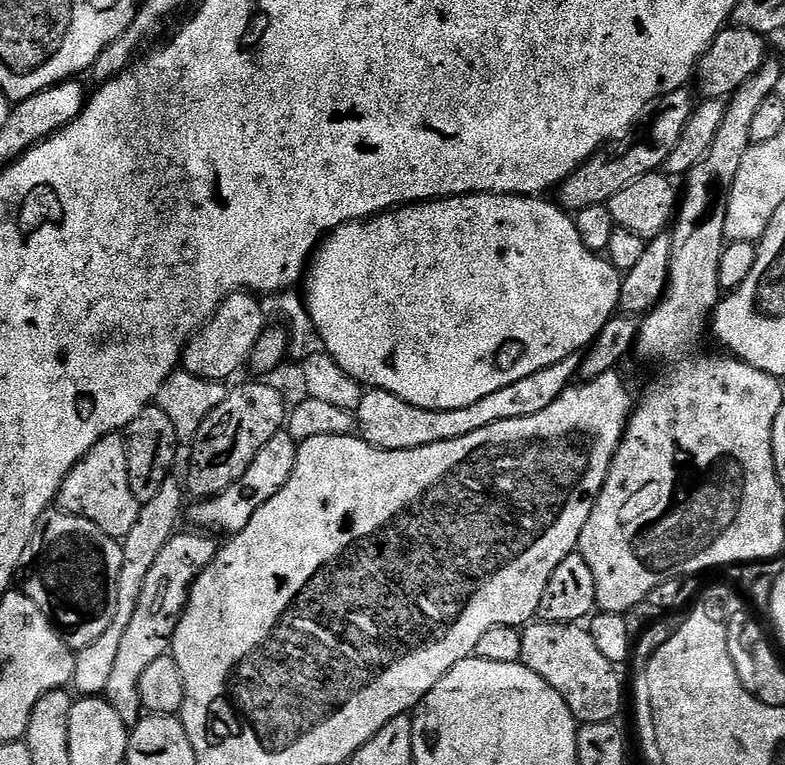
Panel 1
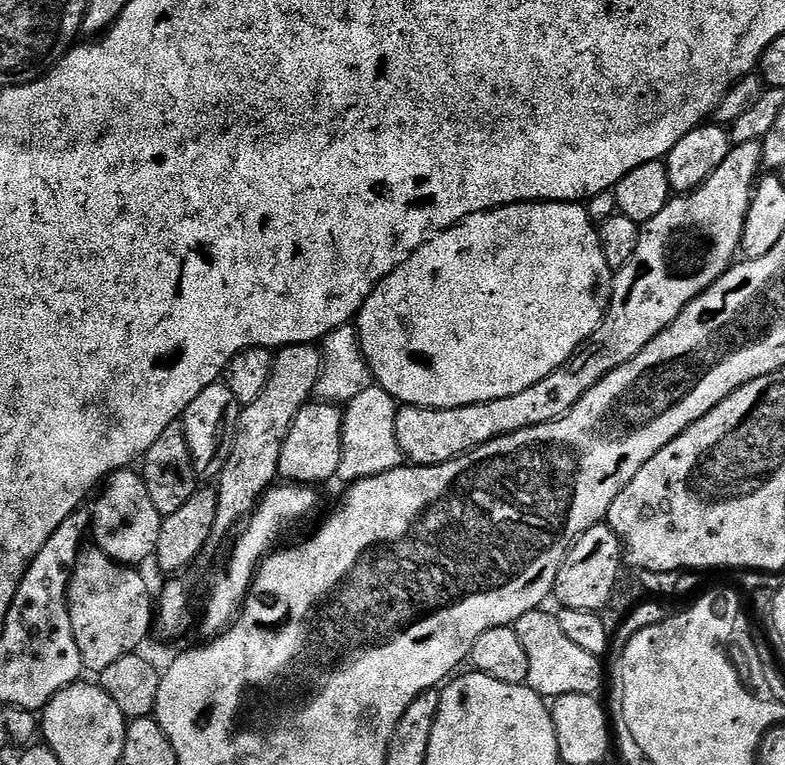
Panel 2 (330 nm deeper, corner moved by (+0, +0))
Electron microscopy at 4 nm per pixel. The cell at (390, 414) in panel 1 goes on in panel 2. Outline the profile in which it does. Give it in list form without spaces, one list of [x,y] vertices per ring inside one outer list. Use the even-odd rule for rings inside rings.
[[[760,141],[738,144],[706,182],[699,184],[693,192],[673,195],[655,218],[642,225],[634,258],[615,273],[612,300],[598,330],[594,330],[592,337],[561,368],[530,386],[530,390],[510,394],[510,398],[461,408],[397,407],[396,437],[405,461],[416,466],[450,462],[455,456],[494,438],[530,426],[542,426],[566,415],[586,390],[654,342],[689,302],[701,296],[715,280],[722,278],[727,268],[732,267],[740,252],[744,216],[761,172]]]

